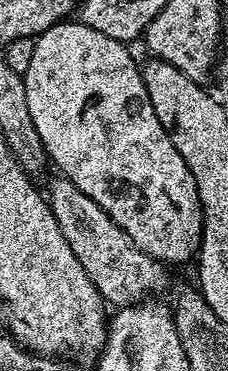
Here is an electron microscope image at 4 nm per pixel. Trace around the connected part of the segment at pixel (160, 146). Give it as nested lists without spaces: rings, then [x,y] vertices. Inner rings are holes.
[[[78,22],[55,24],[49,30],[42,32],[40,36],[34,37],[34,42],[33,58],[29,62],[29,70],[22,78],[25,82],[25,102],[29,102],[29,115],[33,118],[33,126],[37,126],[37,134],[41,134],[41,142],[47,151],[48,161],[52,165],[56,164],[63,171],[60,173],[66,179],[71,180],[73,186],[77,186],[77,190],[81,190],[86,196],[93,198],[93,202],[97,202],[97,206],[101,206],[101,210],[105,210],[105,214],[109,214],[113,218],[113,222],[117,222],[117,226],[121,226],[121,230],[125,230],[125,234],[129,234],[132,242],[145,254],[149,254],[154,260],[167,266],[179,264],[182,260],[189,259],[190,256],[192,259],[198,253],[199,243],[203,237],[203,207],[199,205],[195,179],[189,166],[185,166],[185,158],[181,158],[177,146],[173,146],[171,136],[165,130],[165,126],[161,126],[161,122],[153,110],[153,102],[149,102],[143,73],[140,65],[138,63],[135,65],[135,60],[131,57],[130,50],[127,49],[130,47],[122,40],[109,38],[109,34],[101,34],[101,30],[93,30],[88,24]]]

